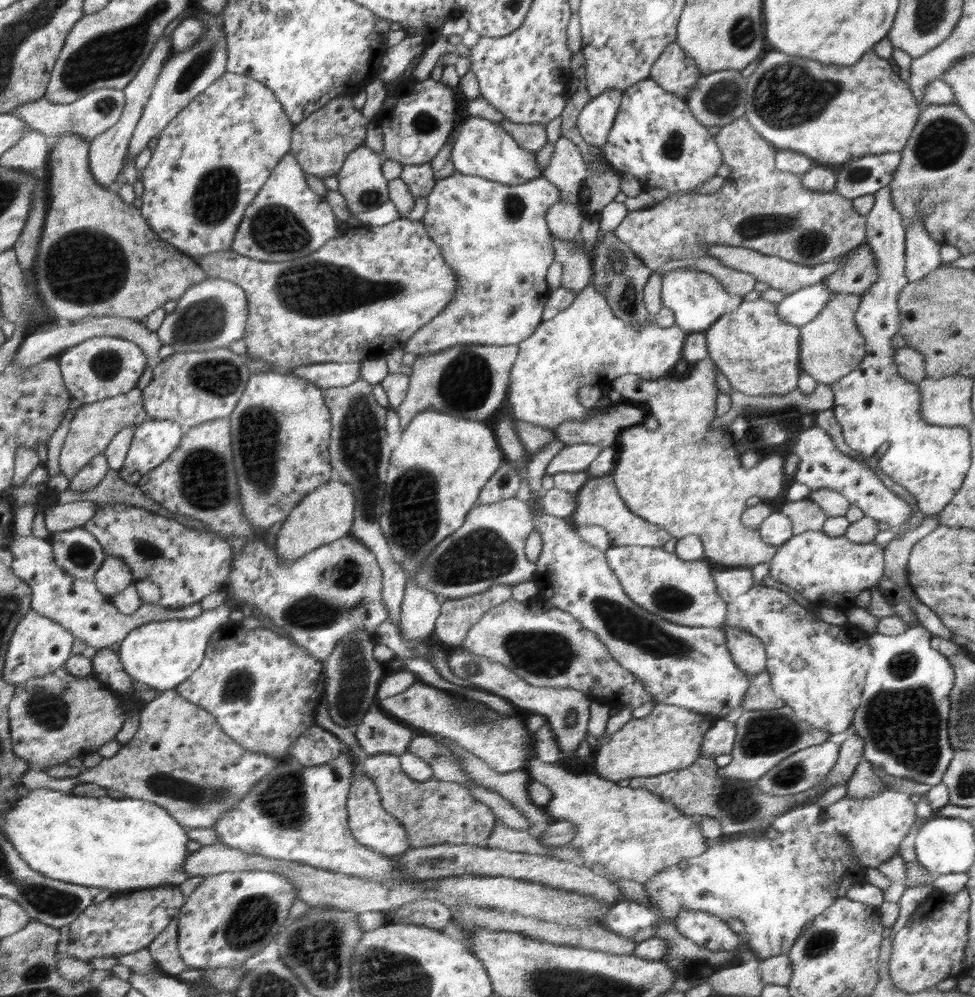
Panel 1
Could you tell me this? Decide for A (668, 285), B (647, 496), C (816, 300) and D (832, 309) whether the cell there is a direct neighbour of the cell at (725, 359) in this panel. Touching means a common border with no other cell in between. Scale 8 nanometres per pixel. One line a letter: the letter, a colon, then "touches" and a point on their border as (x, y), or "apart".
A: touches (723, 315)
B: touches (712, 362)
C: touches (783, 318)
D: touches (798, 348)

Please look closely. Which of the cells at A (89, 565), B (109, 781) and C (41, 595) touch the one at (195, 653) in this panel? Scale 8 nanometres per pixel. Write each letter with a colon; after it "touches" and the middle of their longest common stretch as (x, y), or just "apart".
A: apart
B: touches (161, 690)
C: touches (161, 620)

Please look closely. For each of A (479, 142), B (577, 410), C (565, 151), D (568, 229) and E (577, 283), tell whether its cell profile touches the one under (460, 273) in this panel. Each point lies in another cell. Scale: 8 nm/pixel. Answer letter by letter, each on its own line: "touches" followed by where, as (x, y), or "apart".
A: touches (497, 181)
B: touches (530, 334)
C: touches (554, 184)
D: touches (545, 218)
E: touches (553, 248)

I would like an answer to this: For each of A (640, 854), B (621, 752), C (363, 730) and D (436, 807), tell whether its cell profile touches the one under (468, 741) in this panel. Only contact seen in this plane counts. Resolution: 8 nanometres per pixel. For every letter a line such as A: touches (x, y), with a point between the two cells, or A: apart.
A: touches (528, 757)
B: apart
C: touches (389, 714)
D: apart

